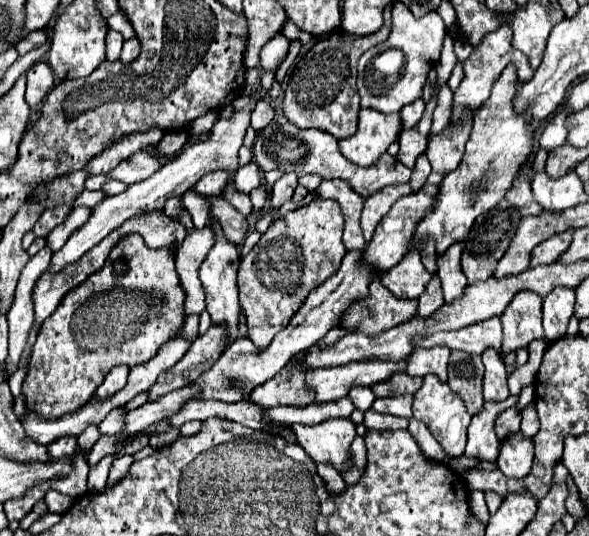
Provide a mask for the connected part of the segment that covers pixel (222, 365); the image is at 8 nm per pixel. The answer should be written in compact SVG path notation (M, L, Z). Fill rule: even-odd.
M348 252L342 260L342 266L336 270L336 274L330 276L322 286L318 286L310 292L306 302L292 316L290 324L276 334L276 338L270 342L270 346L266 350L258 350L250 338L238 336L224 350L220 360L206 374L202 374L202 378L196 380L202 386L202 392L200 392L198 398L238 402L238 400L242 400L242 396L250 394L252 388L256 388L258 384L264 384L266 380L276 376L288 364L288 360L294 354L318 344L334 326L338 326L338 320L340 320L342 312L346 310L346 306L354 298L364 298L368 294L368 284L370 284L370 280L376 278L374 272L370 272L366 266L360 266L360 258L362 258L362 252ZM232 378L244 380L246 386L244 388L232 388L230 386Z

